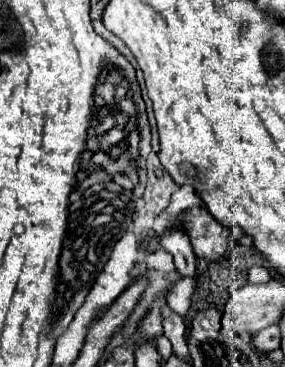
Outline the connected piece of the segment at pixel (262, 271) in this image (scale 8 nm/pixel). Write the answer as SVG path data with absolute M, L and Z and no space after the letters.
M254 265L248 271L248 281L251 283L265 283L267 278L269 278L267 274L269 274L267 268Z

